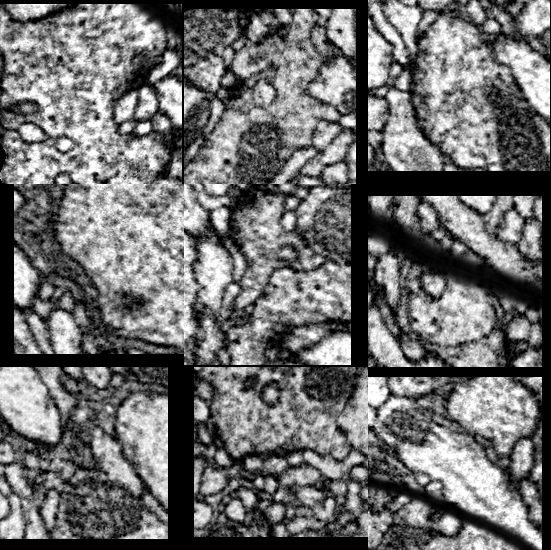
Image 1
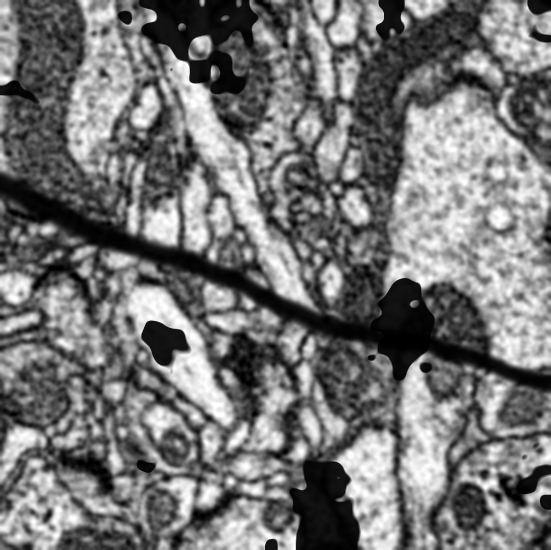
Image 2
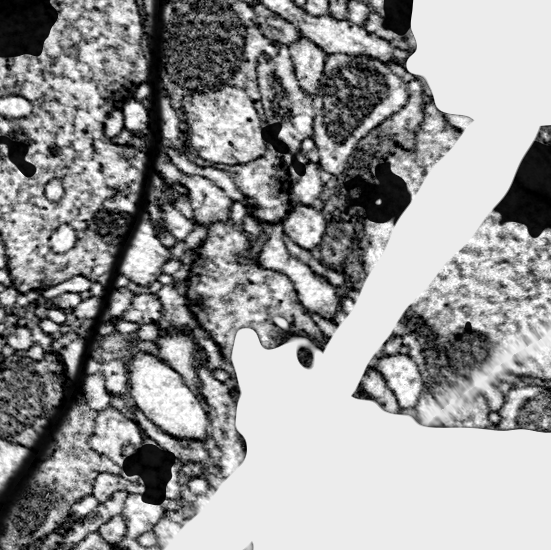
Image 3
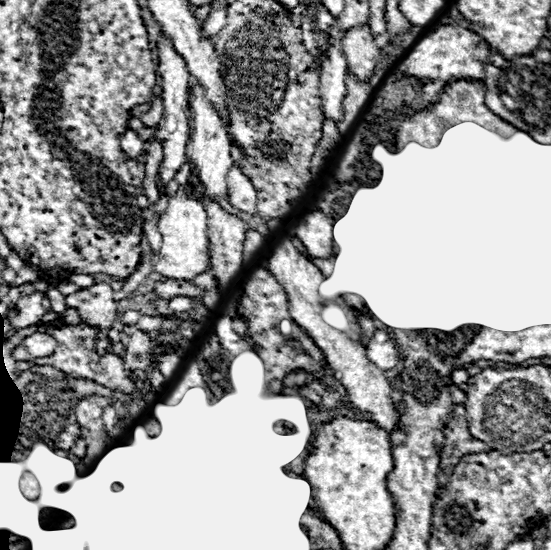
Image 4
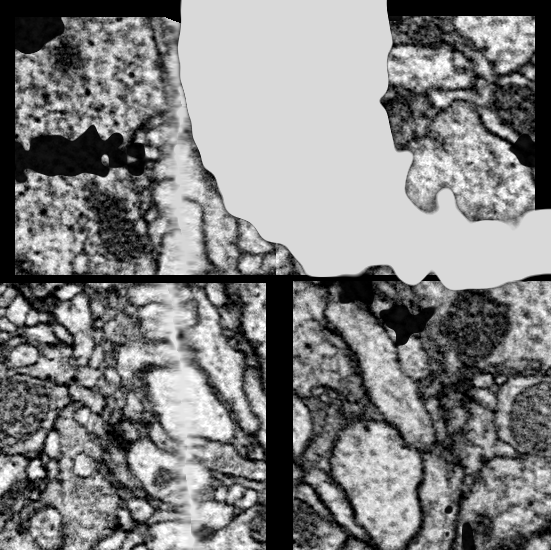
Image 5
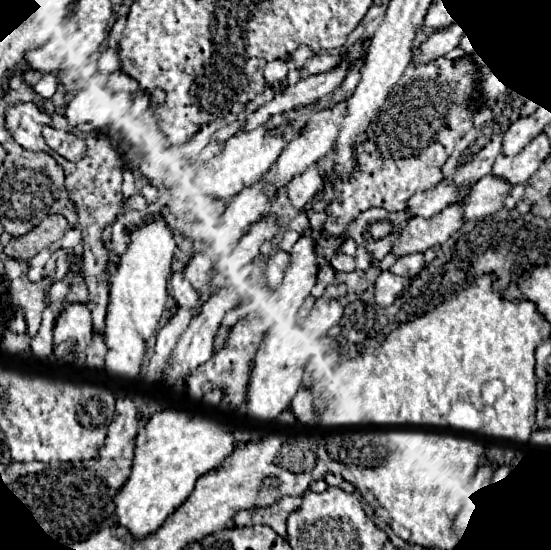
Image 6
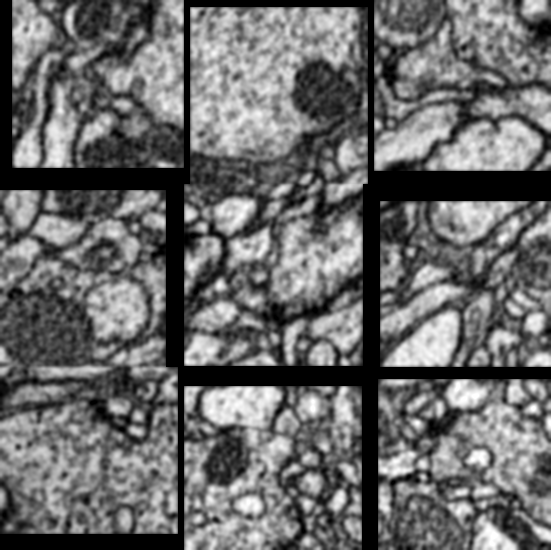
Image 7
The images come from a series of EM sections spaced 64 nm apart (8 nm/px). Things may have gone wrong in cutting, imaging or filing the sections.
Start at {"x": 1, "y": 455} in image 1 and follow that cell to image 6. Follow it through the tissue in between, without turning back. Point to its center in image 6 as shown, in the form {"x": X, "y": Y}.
{"x": 95, "y": 356}

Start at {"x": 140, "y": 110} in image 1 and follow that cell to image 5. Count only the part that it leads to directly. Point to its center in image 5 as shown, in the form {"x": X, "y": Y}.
{"x": 159, "y": 136}

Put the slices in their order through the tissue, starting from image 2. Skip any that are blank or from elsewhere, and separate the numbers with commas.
2, 6, 4, 5, 7, 3, 1

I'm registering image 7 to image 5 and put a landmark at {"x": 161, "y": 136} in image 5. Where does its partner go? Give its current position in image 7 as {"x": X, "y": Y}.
{"x": 116, "y": 403}

